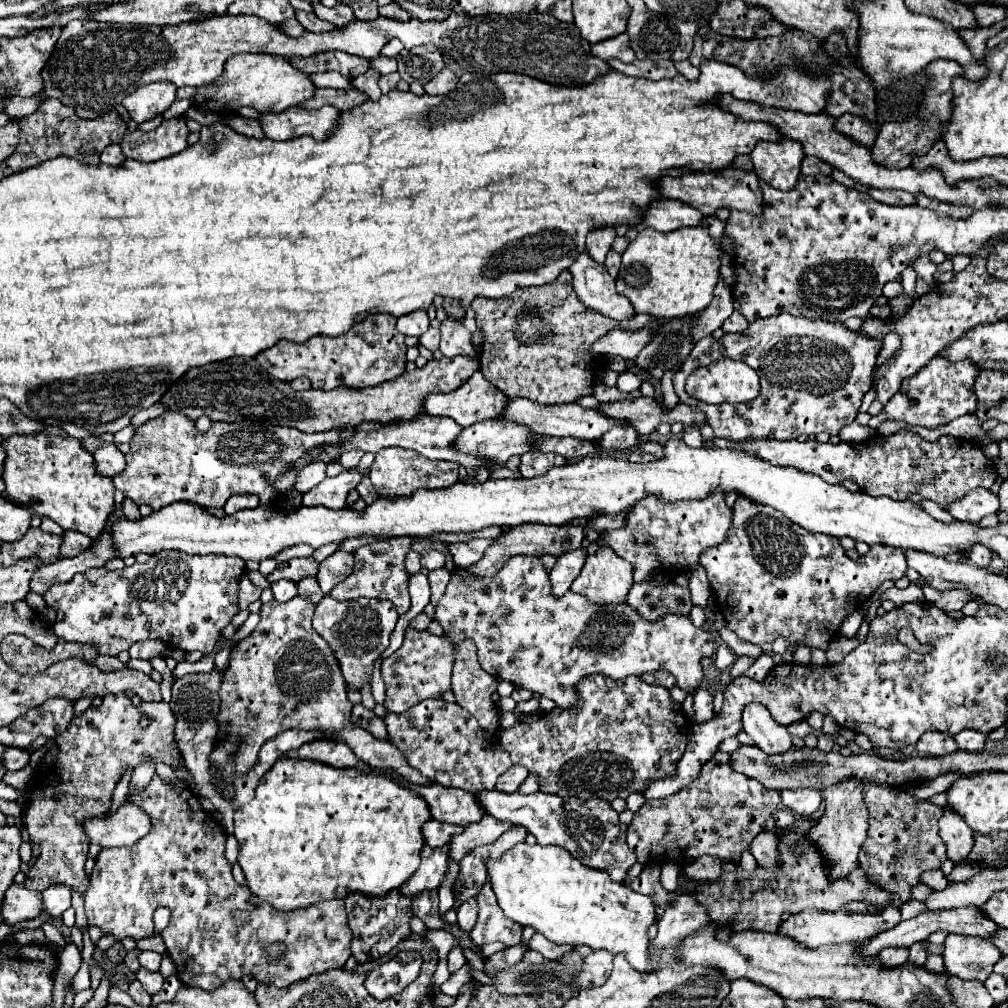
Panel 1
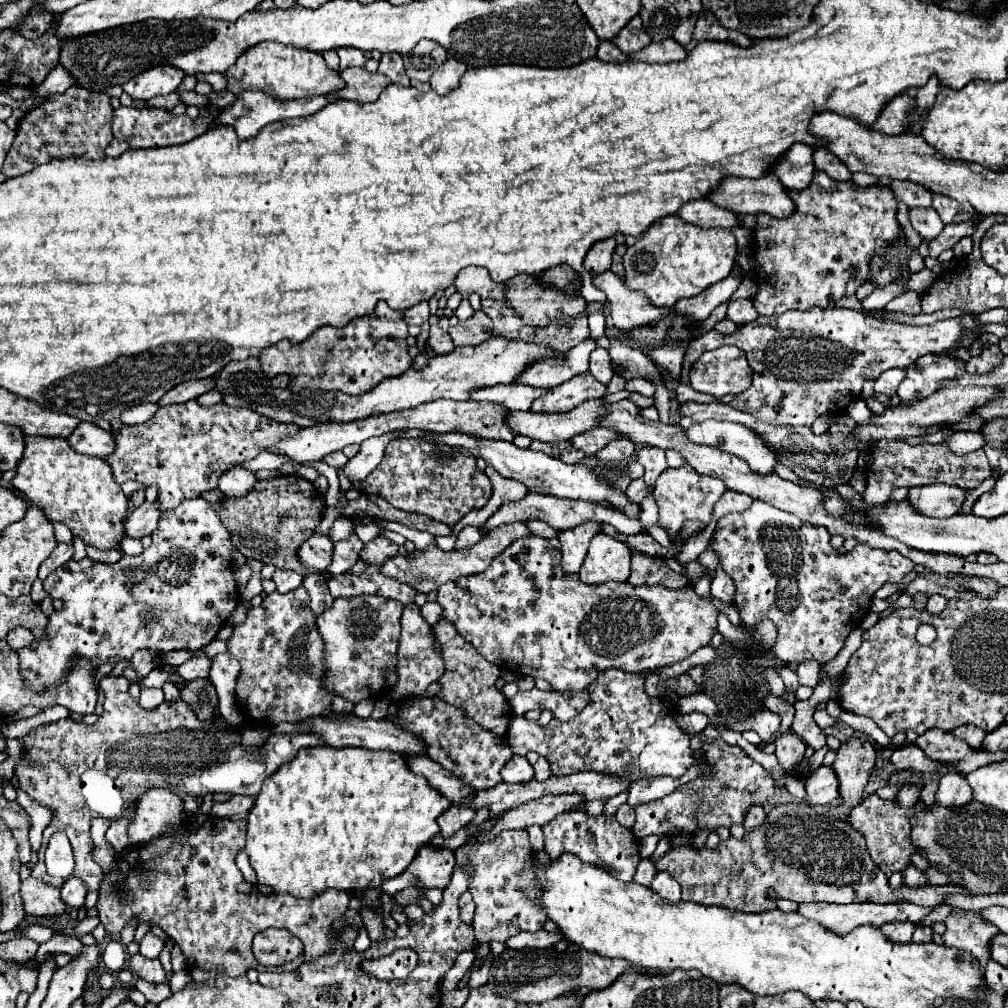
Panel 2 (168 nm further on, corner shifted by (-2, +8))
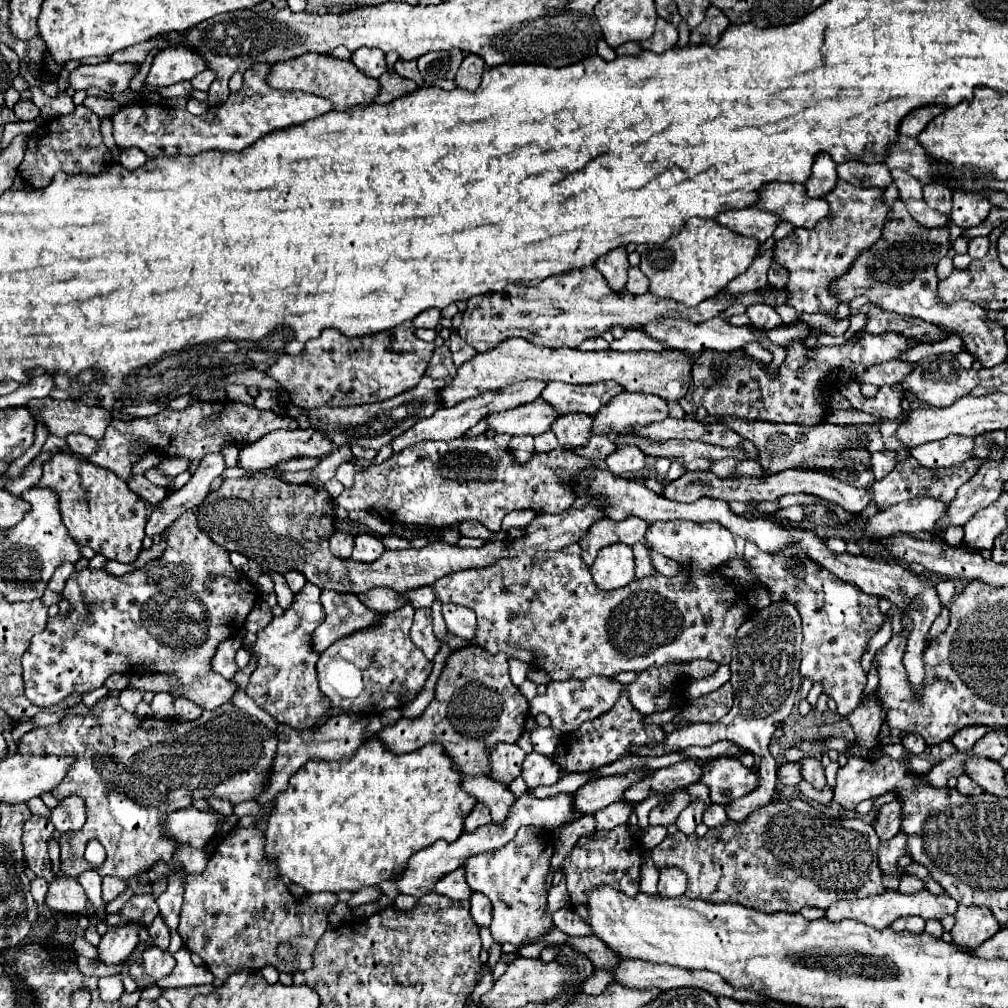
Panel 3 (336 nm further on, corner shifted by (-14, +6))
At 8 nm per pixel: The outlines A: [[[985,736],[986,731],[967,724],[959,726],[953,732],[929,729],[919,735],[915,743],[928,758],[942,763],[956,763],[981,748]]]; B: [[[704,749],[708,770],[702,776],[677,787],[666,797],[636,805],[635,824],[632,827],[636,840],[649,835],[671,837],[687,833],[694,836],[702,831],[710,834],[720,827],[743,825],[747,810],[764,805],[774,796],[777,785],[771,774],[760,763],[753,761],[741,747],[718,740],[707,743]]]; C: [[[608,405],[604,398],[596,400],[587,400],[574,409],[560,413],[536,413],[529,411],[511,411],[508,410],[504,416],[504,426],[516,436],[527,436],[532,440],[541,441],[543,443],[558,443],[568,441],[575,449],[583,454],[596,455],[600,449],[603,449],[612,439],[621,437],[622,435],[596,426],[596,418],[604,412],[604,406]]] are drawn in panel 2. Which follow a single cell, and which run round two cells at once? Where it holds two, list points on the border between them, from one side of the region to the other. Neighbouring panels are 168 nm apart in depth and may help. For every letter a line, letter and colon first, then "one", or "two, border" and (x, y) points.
A: two, border (951, 732), (962, 738), (973, 750)
B: one
C: two, border (596, 426), (576, 433), (568, 439)

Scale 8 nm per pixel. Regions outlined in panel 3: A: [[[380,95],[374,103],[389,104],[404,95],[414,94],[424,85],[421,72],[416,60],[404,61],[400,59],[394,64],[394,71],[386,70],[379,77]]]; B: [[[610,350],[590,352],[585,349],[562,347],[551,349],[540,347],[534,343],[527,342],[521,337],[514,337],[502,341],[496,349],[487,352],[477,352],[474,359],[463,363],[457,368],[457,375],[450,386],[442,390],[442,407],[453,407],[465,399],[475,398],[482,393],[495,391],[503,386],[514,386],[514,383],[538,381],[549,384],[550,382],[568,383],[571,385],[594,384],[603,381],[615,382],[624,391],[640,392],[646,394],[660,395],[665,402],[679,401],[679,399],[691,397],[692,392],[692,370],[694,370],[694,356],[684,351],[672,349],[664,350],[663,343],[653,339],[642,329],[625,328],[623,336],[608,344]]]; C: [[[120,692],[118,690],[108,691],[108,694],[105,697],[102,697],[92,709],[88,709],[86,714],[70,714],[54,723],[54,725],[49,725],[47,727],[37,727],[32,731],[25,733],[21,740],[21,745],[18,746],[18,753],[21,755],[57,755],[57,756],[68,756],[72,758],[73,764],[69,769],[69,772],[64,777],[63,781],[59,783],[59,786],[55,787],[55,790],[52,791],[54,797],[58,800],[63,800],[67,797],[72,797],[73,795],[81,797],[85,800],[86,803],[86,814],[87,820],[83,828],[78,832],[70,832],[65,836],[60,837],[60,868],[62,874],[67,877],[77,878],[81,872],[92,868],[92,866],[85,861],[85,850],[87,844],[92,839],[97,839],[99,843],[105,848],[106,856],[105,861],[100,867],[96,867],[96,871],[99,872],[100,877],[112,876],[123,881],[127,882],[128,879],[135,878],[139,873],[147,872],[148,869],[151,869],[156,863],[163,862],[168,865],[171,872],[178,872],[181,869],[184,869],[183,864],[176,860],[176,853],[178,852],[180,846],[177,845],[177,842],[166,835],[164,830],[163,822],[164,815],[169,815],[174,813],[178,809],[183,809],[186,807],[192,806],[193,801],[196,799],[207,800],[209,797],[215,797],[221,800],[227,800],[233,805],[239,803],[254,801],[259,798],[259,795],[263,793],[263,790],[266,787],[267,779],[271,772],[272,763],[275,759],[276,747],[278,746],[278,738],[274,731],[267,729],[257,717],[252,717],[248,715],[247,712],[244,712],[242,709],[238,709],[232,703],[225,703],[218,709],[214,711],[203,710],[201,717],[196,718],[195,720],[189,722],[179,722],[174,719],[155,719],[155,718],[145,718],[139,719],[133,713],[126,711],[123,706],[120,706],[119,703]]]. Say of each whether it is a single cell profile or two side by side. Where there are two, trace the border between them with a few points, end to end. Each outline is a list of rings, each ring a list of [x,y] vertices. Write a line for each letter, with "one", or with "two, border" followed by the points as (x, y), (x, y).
A: two, border (393, 71), (405, 78), (414, 80), (420, 85)
B: two, border (610, 350), (637, 351), (663, 351)
C: one

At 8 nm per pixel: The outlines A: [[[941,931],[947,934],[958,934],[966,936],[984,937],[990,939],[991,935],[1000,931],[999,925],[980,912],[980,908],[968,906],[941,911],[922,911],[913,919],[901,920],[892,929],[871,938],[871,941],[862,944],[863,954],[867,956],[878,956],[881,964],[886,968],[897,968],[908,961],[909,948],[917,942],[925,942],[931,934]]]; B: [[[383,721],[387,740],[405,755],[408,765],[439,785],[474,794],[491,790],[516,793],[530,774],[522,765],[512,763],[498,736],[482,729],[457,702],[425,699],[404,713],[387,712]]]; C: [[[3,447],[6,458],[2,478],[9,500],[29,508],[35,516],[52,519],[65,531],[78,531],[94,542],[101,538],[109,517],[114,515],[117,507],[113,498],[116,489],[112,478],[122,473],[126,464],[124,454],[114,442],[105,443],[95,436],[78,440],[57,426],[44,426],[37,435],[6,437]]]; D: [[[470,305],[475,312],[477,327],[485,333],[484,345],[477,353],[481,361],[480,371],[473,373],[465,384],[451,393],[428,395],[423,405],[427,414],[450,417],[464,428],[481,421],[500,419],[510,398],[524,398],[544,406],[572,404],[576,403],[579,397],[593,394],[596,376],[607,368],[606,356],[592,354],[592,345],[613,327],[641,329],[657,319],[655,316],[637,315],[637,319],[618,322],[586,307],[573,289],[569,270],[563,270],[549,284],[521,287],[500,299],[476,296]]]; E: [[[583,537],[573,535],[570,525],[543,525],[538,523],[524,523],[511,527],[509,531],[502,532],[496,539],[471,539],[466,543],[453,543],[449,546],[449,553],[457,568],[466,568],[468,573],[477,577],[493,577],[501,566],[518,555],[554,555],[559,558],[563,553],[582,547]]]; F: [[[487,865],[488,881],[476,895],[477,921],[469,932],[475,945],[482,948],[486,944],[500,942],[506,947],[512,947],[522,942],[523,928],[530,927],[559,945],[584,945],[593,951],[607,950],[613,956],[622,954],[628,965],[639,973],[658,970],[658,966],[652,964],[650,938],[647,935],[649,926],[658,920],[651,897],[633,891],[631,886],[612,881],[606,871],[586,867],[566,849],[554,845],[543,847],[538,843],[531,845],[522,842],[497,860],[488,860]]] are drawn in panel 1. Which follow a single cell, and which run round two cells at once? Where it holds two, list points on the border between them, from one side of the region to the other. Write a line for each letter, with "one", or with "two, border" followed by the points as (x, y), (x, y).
A: two, border (908, 948), (884, 947), (878, 953), (878, 956)
B: two, border (514, 764), (496, 780), (495, 789)
C: two, border (81, 440), (82, 447), (92, 457), (97, 471), (111, 478)
D: two, border (480, 371), (494, 384), (509, 398)
E: two, border (494, 539), (475, 563), (465, 567)
F: two, border (489, 879), (498, 906), (510, 919), (524, 926)

